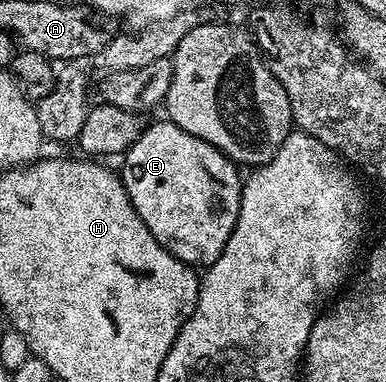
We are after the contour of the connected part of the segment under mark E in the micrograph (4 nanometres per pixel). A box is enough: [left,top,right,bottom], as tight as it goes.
[121,119,243,265]

